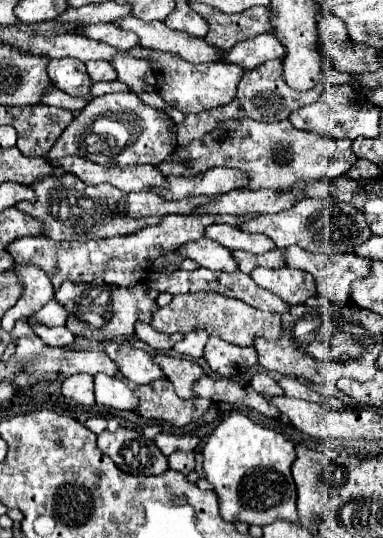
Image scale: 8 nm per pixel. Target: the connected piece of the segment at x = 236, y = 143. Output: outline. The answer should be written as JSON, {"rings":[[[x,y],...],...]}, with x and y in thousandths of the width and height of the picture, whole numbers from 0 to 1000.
{"rings":[[[653,219],[590,223],[574,227],[559,242],[548,242],[522,260],[501,260],[486,271],[465,271],[439,294],[407,312],[428,327],[522,327],[564,309],[616,312],[642,323],[648,338],[627,353],[679,353],[705,349],[721,357],[752,357],[783,338],[836,335],[836,331],[877,331],[914,316],[914,309],[935,297],[919,283],[919,264],[909,257],[856,257],[825,245],[799,245],[768,238],[752,223],[731,227],[674,227]]]}

